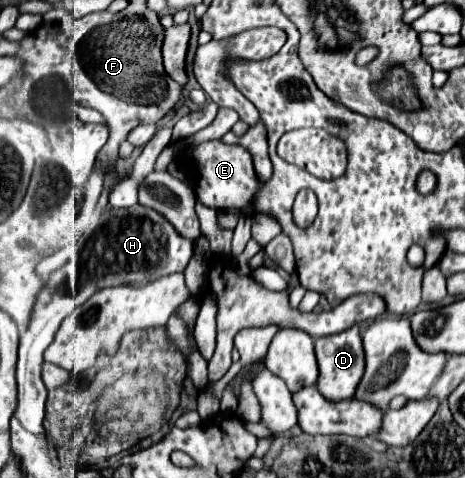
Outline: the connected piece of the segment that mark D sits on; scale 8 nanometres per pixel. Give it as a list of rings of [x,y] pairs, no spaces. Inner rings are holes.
[[[354,325],[342,333],[336,333],[332,337],[320,337],[316,339],[316,359],[320,367],[320,377],[318,377],[318,391],[326,399],[352,399],[356,393],[356,387],[364,375],[366,359],[364,359],[364,347],[362,347],[362,337],[360,337],[360,327]]]

